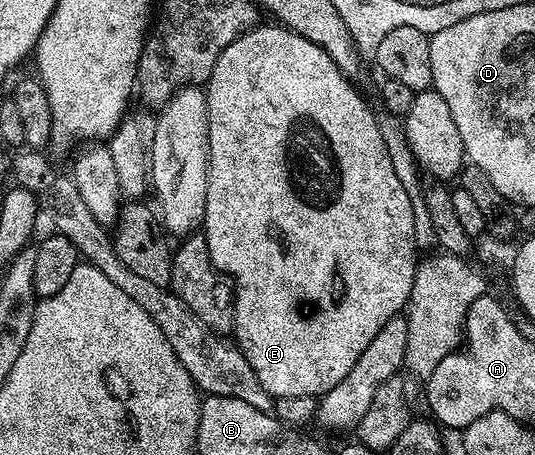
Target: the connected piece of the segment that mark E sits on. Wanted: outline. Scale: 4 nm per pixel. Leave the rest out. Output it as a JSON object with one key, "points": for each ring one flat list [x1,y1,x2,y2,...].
{"points":[[258,24,257,28,248,29,239,39,232,41,219,55,208,82,204,86,207,107,209,108,209,174,207,175,207,207,203,222,203,236,207,243,207,251,211,255,211,263,220,273,228,275,232,280,235,290,233,299,235,344,247,359,247,363,251,363,251,371,255,371,255,375,259,375,259,383,263,383,263,387,275,399,283,395,311,395,320,399,324,397,327,391,331,391,331,387,335,387,335,383,343,383,343,379,347,379,347,371,351,371,351,367,355,367,359,355,363,355,363,351,367,351,367,343,371,343,371,339,375,339,375,335,379,335,383,323,387,323,387,319,398,316,408,306,415,271,419,264,419,256,417,257,417,217,413,214,413,201,409,198,409,189,401,182,401,177,397,174,396,167,393,166,393,157,389,154,388,147,385,146,381,125,377,122,376,115,369,110,368,103,361,98,360,91,353,86,356,84,350,78,345,77,343,71,339,71,339,67,335,67,331,55,327,55,327,51,323,51,323,47,303,39,297,33,292,33,290,29,286,29,280,24,272,24]]}

